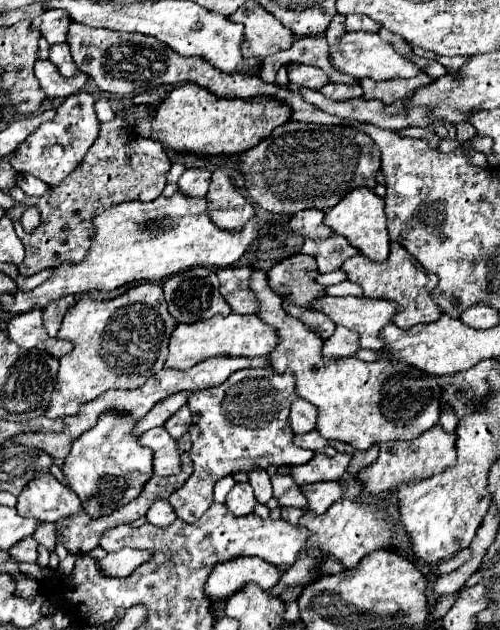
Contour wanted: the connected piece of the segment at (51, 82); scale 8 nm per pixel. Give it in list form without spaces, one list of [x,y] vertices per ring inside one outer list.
[[[37,61],[35,75],[47,97],[69,97],[77,93],[87,81],[85,73],[79,73],[73,79],[63,79],[51,61]]]

